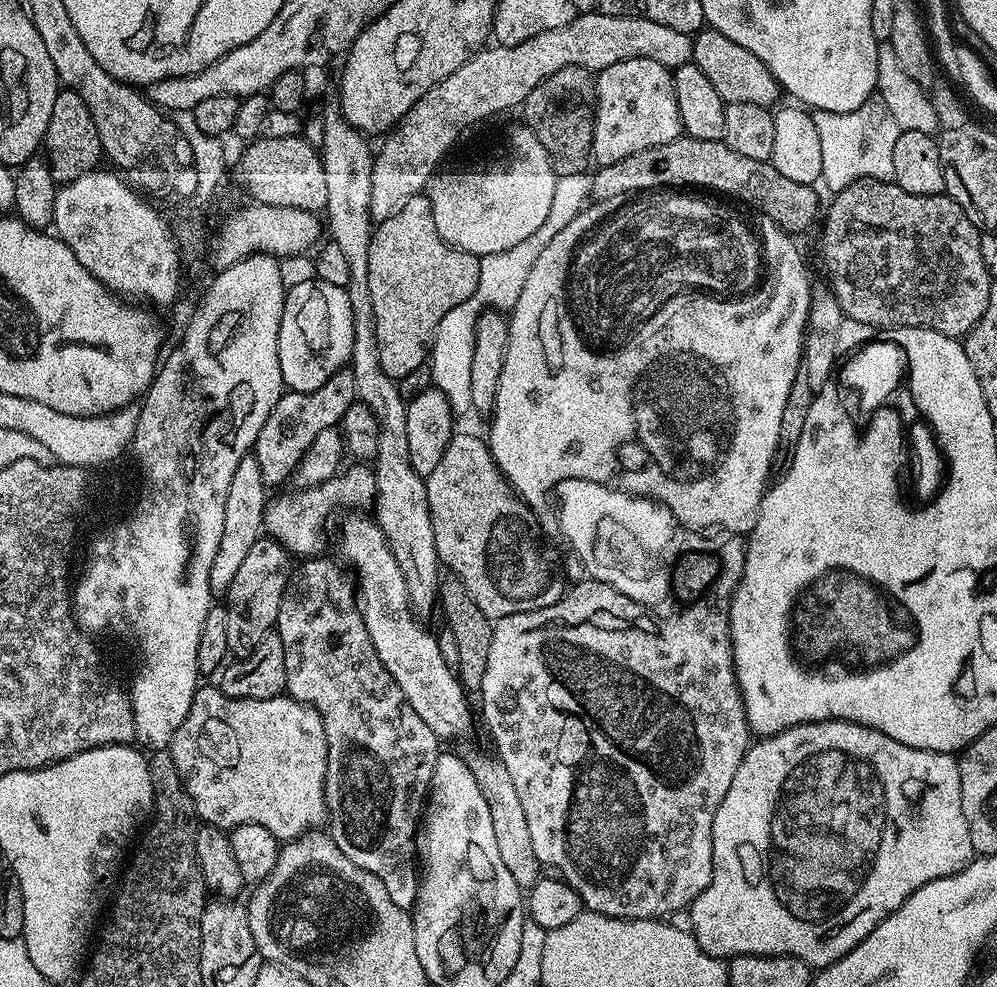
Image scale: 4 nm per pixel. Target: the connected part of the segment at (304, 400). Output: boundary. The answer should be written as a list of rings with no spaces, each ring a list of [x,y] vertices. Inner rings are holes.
[[[348,366],[340,368],[322,387],[313,392],[285,391],[274,406],[274,410],[270,410],[270,418],[266,418],[254,445],[258,470],[262,470],[265,485],[273,486],[272,484],[280,484],[283,480],[285,483],[298,464],[302,462],[302,454],[306,454],[306,450],[310,450],[310,442],[314,442],[314,438],[318,438],[318,430],[337,427],[340,419],[346,414],[346,410],[350,410],[350,406],[357,403],[357,400],[354,374],[351,367]]]

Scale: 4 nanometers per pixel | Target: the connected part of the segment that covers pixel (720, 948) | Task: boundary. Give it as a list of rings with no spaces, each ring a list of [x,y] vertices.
[[[819,720],[809,724],[799,724],[782,730],[773,736],[757,739],[742,758],[718,814],[714,814],[714,870],[710,886],[698,894],[690,906],[692,924],[690,931],[696,937],[698,946],[706,954],[721,958],[733,956],[793,956],[802,958],[813,970],[825,968],[828,964],[838,962],[858,942],[862,942],[884,919],[914,890],[960,872],[973,859],[970,830],[966,830],[966,818],[962,814],[962,790],[960,789],[960,766],[955,755],[946,752],[931,752],[921,748],[911,748],[902,742],[894,742],[886,734],[870,726],[855,724],[849,720]]]

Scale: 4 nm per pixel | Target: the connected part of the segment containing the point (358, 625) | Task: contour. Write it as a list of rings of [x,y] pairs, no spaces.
[[[305,559],[301,563],[304,565],[301,568],[299,565],[288,577],[288,585],[282,594],[282,606],[278,610],[274,630],[282,638],[282,646],[286,654],[286,682],[284,687],[287,695],[294,697],[303,704],[311,704],[314,710],[318,710],[318,714],[322,718],[322,730],[326,730],[328,757],[326,758],[324,797],[328,811],[326,828],[332,837],[332,841],[338,846],[338,850],[342,850],[342,854],[346,854],[346,858],[350,858],[350,862],[354,862],[354,866],[374,874],[374,878],[378,878],[378,882],[382,882],[382,886],[386,886],[386,894],[390,894],[390,902],[394,902],[394,906],[408,910],[416,903],[416,895],[420,885],[416,833],[422,819],[428,787],[432,785],[434,762],[440,757],[442,745],[434,734],[434,730],[430,730],[430,726],[426,726],[426,722],[422,722],[422,718],[418,718],[418,714],[414,714],[414,706],[410,706],[410,702],[406,702],[406,694],[402,694],[398,682],[394,682],[394,678],[390,678],[386,666],[382,666],[382,658],[378,658],[378,650],[374,650],[374,642],[370,642],[370,634],[366,634],[366,626],[362,622],[358,603],[358,589],[353,577],[347,571],[344,573],[334,561],[324,559]]]

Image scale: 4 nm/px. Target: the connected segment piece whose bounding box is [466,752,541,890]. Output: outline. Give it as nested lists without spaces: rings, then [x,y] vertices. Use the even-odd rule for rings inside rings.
[[[480,752],[467,753],[466,759],[474,774],[474,782],[482,790],[486,802],[490,806],[490,818],[494,822],[494,839],[498,842],[498,854],[506,865],[507,872],[513,876],[514,882],[522,890],[536,885],[541,879],[541,863],[534,854],[534,845],[530,843],[530,829],[526,823],[526,814],[522,810],[522,802],[518,802],[518,790],[514,790],[514,782],[506,766],[495,755],[483,756]]]

